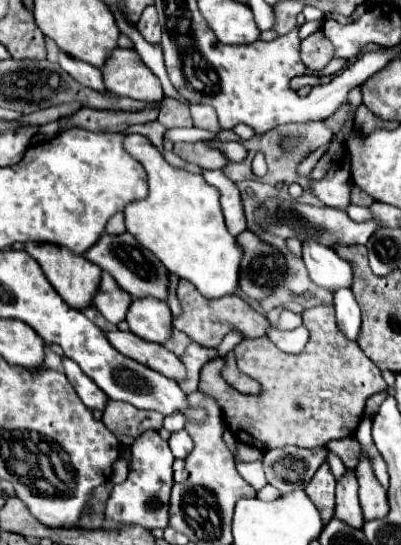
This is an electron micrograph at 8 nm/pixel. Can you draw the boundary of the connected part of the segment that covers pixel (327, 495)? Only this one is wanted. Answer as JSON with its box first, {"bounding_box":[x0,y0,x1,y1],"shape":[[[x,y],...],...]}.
{"bounding_box":[304,464,336,526],"shape":[[[322,464],[318,472],[314,474],[314,478],[310,480],[310,484],[304,488],[308,498],[316,502],[316,508],[320,510],[320,516],[324,518],[324,526],[334,516],[334,488],[336,488],[336,480],[328,464]]]}

